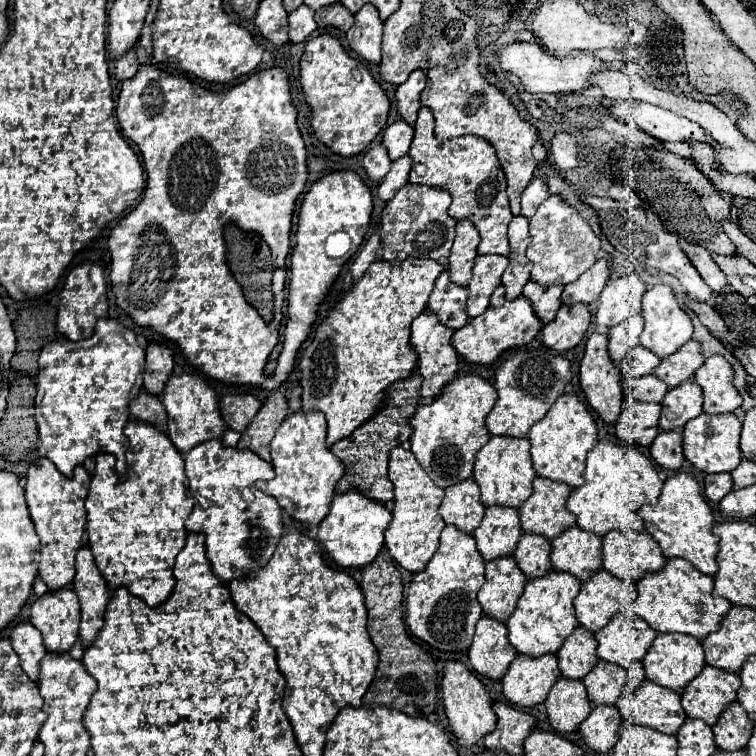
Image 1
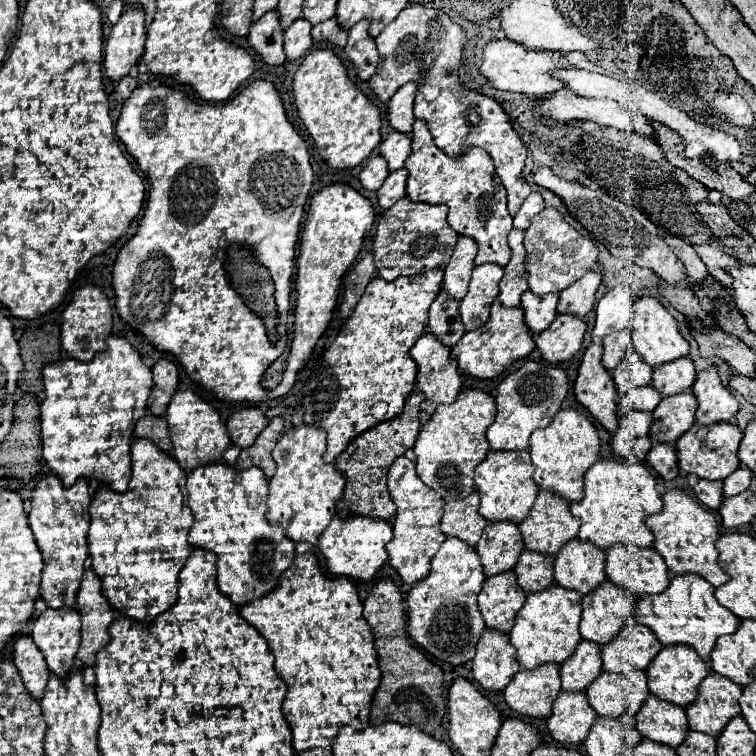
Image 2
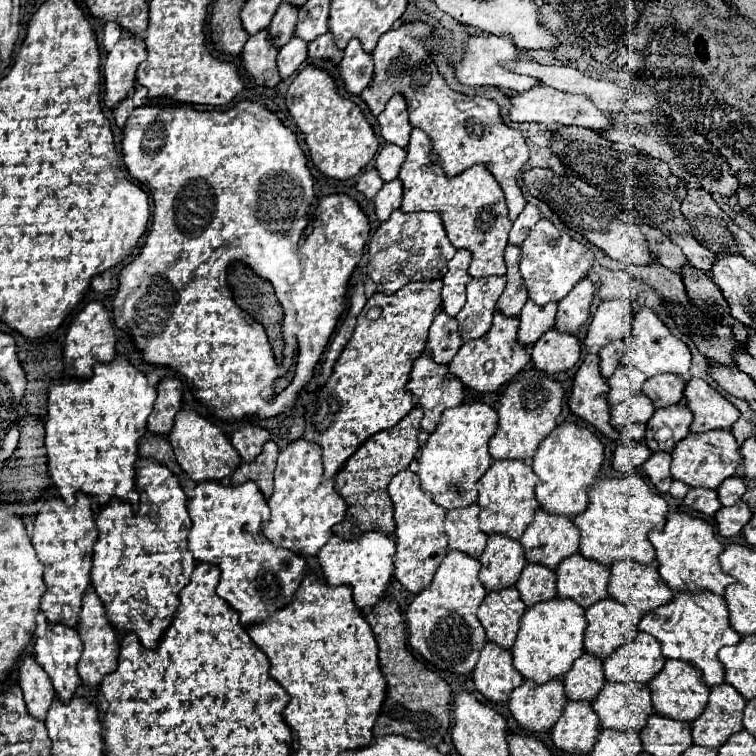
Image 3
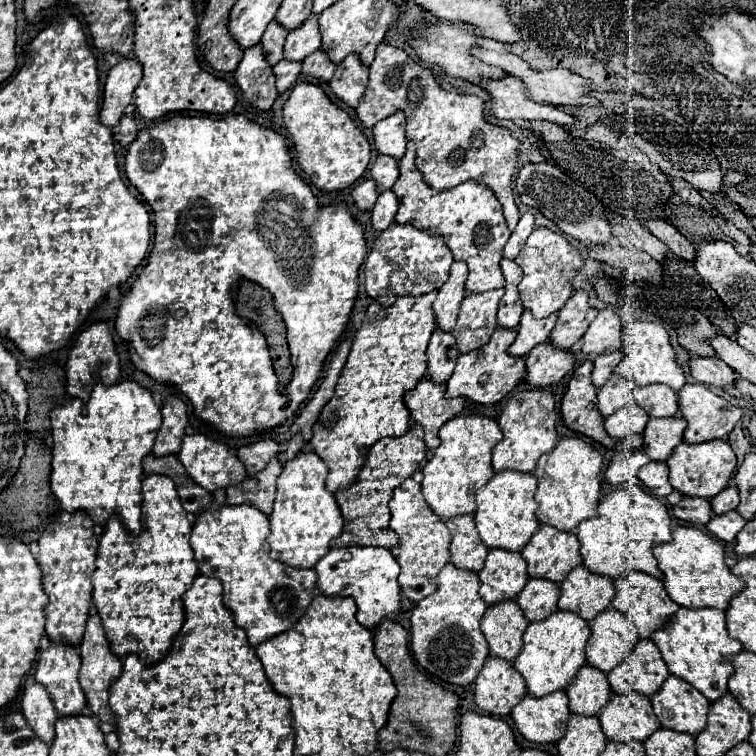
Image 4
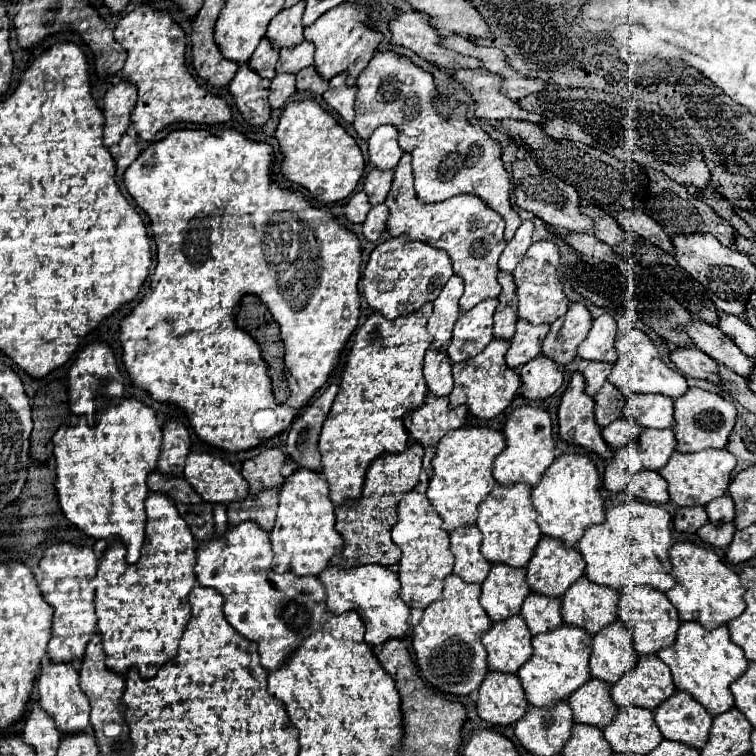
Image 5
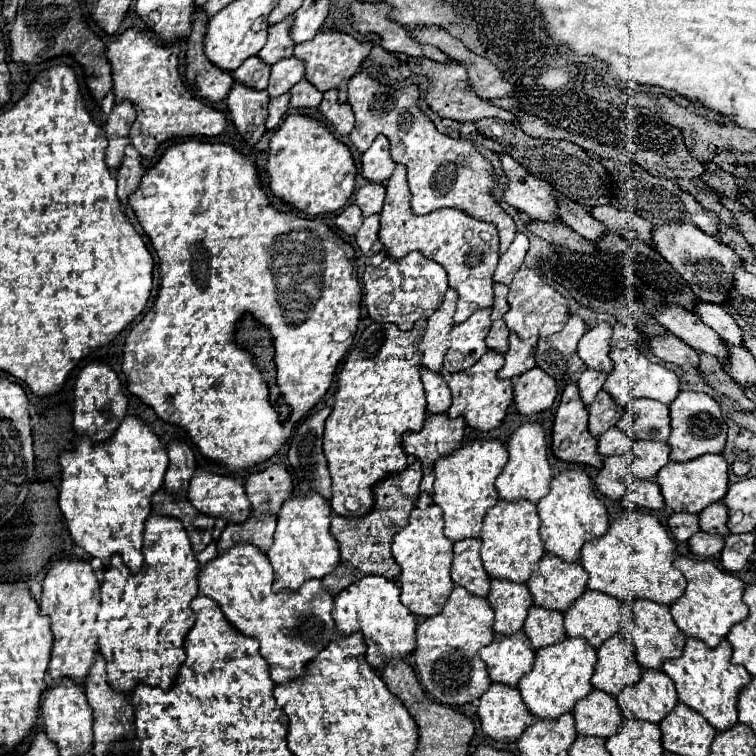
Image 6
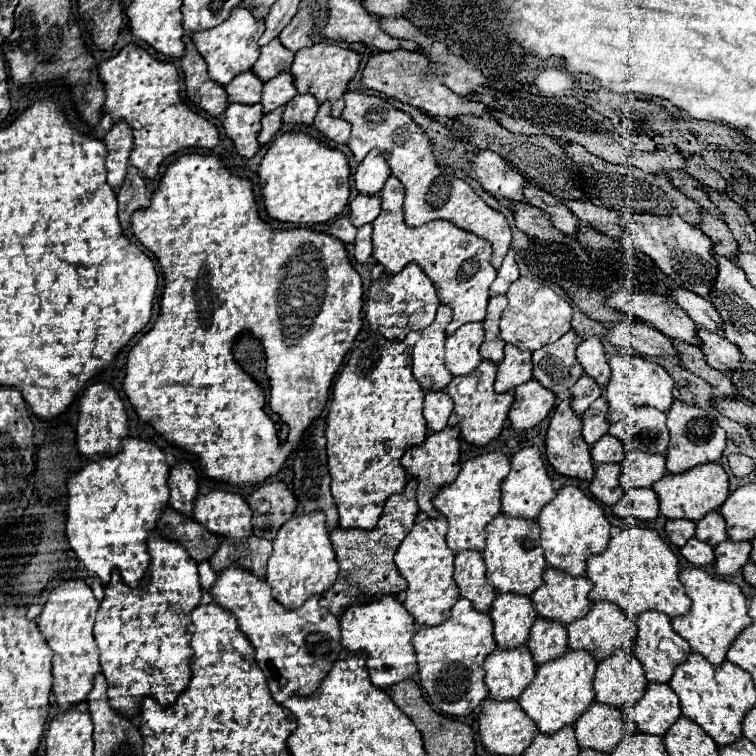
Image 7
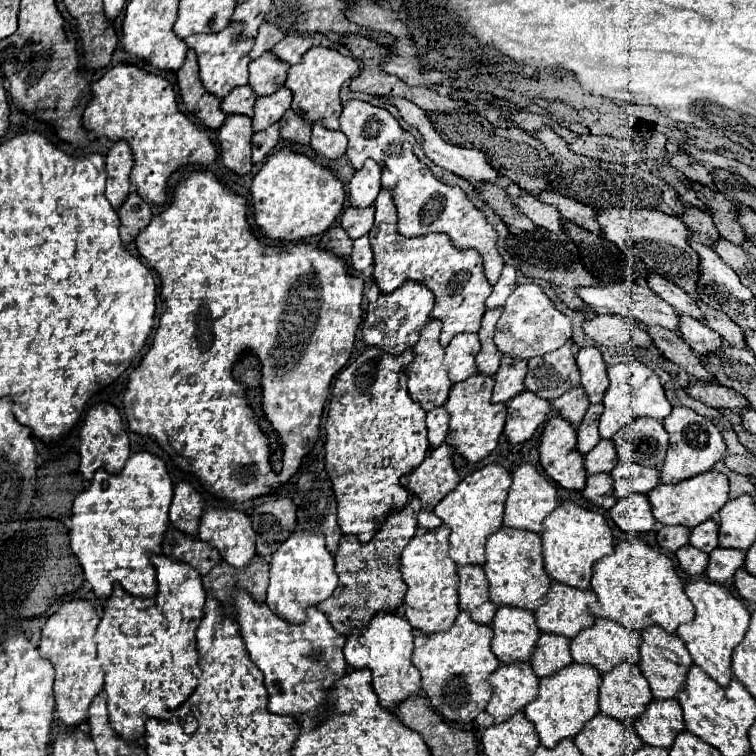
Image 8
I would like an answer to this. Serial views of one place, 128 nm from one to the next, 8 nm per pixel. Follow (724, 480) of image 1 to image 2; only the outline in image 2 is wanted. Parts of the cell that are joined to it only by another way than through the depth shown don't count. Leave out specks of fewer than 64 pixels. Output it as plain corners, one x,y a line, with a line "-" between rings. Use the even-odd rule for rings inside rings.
700,480
692,490
694,490
696,498
698,498
704,506
708,506
708,508
712,508
712,510
716,510
716,508
722,504
722,482

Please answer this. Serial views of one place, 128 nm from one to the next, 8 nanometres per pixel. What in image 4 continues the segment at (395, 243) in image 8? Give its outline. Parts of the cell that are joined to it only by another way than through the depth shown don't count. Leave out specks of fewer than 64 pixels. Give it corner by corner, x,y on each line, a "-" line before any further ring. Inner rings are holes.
408,142
404,158
398,162
400,176
392,186
392,192
400,202
396,222
412,224
414,228
426,230
434,236
442,236
446,246
452,250
454,260
462,260
468,266
468,294
504,288
500,260
502,250
510,238
510,230
506,228
498,198
488,188
482,188
482,184
460,184
450,192
434,192
434,188
426,188
426,184
422,184
422,174
414,164
414,156
414,142

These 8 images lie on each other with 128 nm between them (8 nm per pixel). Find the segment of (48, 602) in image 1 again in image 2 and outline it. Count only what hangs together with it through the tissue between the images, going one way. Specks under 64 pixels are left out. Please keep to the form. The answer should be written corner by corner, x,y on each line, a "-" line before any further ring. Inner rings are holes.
48,608
34,622
32,640
44,654
50,672
58,678
66,678
74,668
74,656
80,648
78,612
72,608

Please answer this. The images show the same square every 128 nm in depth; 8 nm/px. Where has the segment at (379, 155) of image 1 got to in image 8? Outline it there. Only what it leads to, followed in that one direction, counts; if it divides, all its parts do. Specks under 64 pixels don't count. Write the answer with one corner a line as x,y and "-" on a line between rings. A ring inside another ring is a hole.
332,226
328,232
324,232
318,246
334,252
340,258
352,254
352,240
346,236
346,232
342,232
340,226

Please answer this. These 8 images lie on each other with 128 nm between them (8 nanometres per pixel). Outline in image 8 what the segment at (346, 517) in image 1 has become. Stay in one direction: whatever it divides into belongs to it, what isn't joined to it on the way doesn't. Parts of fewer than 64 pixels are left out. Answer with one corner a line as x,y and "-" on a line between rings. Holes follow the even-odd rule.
380,612
370,620
368,628
352,630
344,646
344,656
352,668
356,670
368,668
372,672
372,688
380,700
380,706
394,712
400,702
422,692
420,672
410,660
412,650
414,650
414,634
410,630
408,620
398,614

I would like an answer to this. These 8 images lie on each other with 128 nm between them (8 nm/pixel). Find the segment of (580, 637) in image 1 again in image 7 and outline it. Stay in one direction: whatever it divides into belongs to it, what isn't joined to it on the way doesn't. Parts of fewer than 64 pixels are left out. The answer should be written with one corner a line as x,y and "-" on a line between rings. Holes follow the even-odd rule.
594,702
590,712
584,712
574,724
576,740
580,748
592,748
598,752
612,752
618,742
624,740
622,734
622,712
606,704

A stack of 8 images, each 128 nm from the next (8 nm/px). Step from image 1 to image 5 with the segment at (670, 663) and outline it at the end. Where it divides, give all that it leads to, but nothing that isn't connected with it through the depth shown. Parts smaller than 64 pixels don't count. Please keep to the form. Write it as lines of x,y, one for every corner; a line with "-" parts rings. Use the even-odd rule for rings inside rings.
680,690
654,712
654,720
666,740
682,742
696,750
708,742
712,728
712,716
706,708

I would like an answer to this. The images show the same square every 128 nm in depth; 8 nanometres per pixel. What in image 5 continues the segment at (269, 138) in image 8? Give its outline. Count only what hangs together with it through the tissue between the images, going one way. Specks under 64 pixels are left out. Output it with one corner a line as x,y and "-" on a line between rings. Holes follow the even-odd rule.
290,74
274,76
274,80
270,84
270,96
268,96
272,110
280,110
290,100
294,90
296,90
294,88
294,76
290,76

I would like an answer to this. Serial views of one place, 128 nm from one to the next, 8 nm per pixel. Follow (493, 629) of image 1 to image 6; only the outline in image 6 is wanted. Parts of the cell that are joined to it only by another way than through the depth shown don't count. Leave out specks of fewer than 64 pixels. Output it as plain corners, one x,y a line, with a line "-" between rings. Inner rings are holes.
492,684
480,698
478,716
482,732
496,742
516,742
536,722
536,718
530,718
526,704
522,704
520,692
502,684

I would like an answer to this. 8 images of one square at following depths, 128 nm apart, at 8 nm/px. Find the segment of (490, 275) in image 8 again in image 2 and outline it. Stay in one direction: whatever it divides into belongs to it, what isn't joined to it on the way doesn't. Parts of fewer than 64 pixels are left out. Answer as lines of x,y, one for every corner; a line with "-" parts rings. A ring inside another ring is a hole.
412,4
404,8
374,42
380,54
380,64
370,78
370,88
376,98
380,102
388,102
400,86
406,82
416,82
418,92
414,100
414,116
426,122
436,146
452,158
458,158
474,146
486,150
494,160
496,174
508,192
508,212
510,216
516,216
524,198
532,192
522,176
526,146
512,128
508,114
496,100
462,88
458,72
462,68
462,52
466,46
464,30
440,10
-
422,82
430,84
430,88
422,88

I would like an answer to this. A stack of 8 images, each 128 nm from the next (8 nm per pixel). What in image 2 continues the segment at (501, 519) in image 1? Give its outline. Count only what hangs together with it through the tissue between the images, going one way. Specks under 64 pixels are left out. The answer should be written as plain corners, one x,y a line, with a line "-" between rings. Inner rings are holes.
488,524
476,546
486,578
512,570
522,550
524,542
516,524

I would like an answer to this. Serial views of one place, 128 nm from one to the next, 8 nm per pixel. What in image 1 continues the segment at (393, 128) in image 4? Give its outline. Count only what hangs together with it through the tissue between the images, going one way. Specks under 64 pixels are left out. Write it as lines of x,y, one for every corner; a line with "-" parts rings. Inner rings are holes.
414,70
404,84
396,88
396,106
398,114
404,122
414,124
416,114
420,110
420,92
426,86
426,74
422,70

